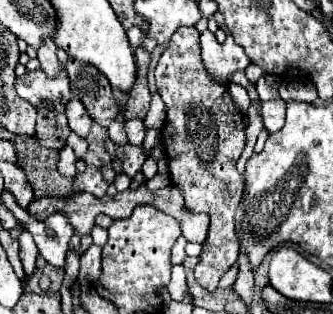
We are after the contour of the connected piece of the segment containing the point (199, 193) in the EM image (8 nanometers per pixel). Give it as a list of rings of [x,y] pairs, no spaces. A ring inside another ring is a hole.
[[[194,26],[178,28],[172,34],[156,66],[156,86],[168,112],[160,146],[170,164],[170,178],[184,194],[186,206],[192,212],[206,212],[210,216],[210,232],[202,244],[202,256],[194,274],[202,288],[214,292],[224,272],[238,260],[234,212],[242,200],[244,178],[236,170],[236,160],[246,146],[244,116],[236,110],[228,86],[214,80],[206,70]]]

